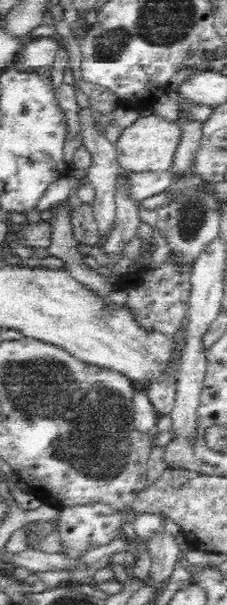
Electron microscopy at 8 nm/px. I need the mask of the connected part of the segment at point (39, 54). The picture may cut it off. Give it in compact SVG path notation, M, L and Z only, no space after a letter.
M58 37L28 39L21 48L22 59L32 70L38 67L48 68L63 49L61 45Z

